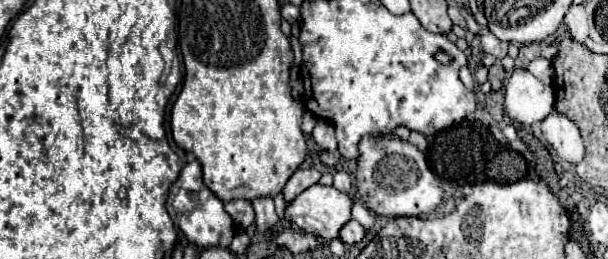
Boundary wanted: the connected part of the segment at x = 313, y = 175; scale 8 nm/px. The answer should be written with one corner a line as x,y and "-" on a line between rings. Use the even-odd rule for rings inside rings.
298,168
298,170
290,176
290,180
286,182
286,186
284,186
284,200
290,202
290,198
298,196
302,190
306,190
306,188
312,186
312,184
316,184
316,182
320,180
320,176
322,176
322,174
320,174
316,168
308,168
308,170

